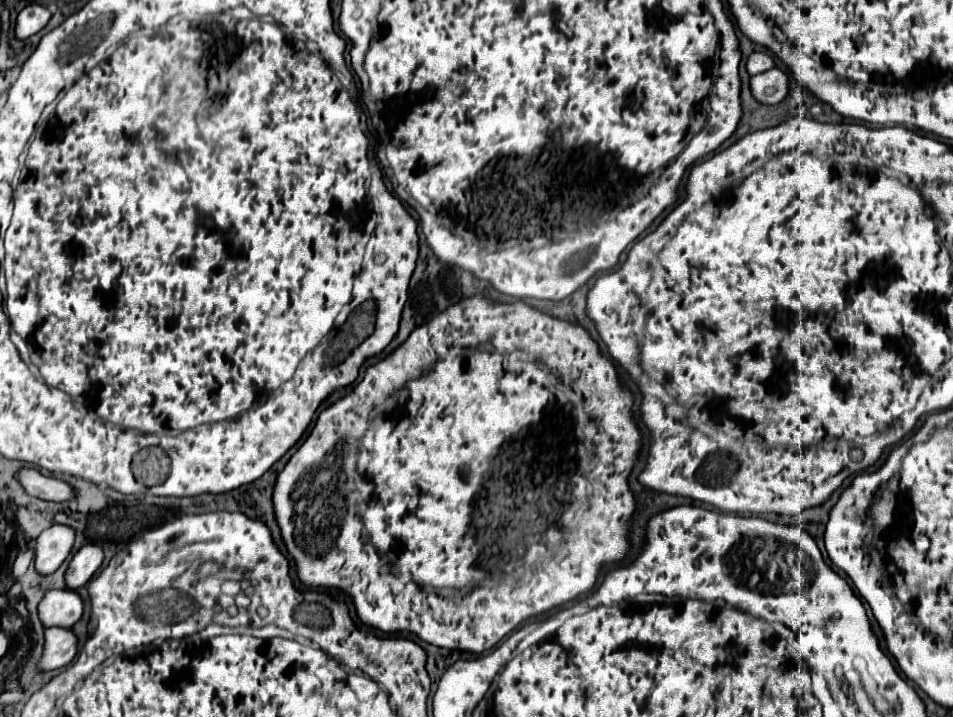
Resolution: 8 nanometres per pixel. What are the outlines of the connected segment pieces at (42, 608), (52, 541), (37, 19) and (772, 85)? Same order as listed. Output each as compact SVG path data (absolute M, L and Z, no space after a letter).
M50 590L44 594L42 602L38 604L40 622L44 628L60 626L70 628L74 626L84 612L84 602L74 590Z
M54 524L48 530L44 530L36 538L34 548L34 566L36 572L46 576L58 570L58 566L66 560L74 544L74 530L62 524Z
M36 2L28 4L28 6L18 14L18 18L16 18L14 36L16 36L18 40L28 40L30 36L34 36L36 32L40 32L40 30L48 24L50 16L52 16L52 14L48 12L46 6L36 4Z
M772 68L768 72L762 72L750 78L752 96L760 104L768 104L768 106L784 100L784 96L788 94L788 84L790 84L790 76L786 70L780 70L780 68Z

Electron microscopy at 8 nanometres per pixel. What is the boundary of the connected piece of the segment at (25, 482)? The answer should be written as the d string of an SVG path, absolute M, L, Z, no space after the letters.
M20 468L16 472L16 480L26 490L26 494L40 498L40 500L52 500L52 502L64 502L74 496L74 490L64 480L44 476L34 468Z

